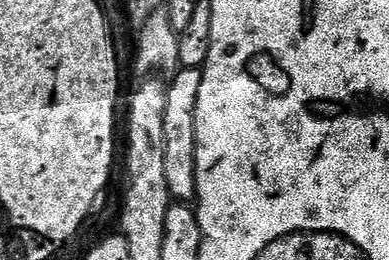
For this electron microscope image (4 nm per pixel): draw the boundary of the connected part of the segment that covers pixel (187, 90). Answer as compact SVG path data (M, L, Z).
M180 67L166 85L165 98L165 182L172 197L179 202L195 200L195 167L197 166L197 94L201 90L202 71Z

